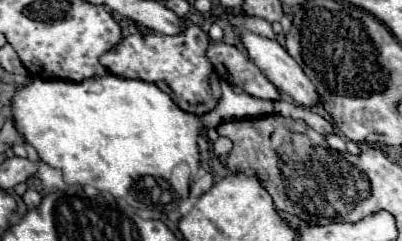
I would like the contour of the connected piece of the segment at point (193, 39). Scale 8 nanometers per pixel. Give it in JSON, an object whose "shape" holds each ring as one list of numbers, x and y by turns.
{"shape":[[186,18,182,32,174,36,162,36,150,32,150,34,132,34,124,38,120,44,116,44,110,52,106,52,100,58,100,64,110,74,122,78,140,78,146,82,164,80,172,88,176,96,176,104,182,110,192,114,206,114,216,106,216,100,208,86,208,74,212,70,212,64,206,56,208,44,210,44,208,34]]}

